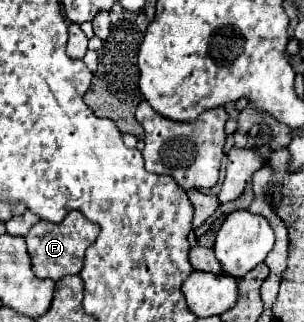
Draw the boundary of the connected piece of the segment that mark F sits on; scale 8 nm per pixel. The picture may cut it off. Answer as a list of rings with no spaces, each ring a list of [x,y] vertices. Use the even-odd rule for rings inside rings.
[[[70,211],[62,223],[50,223],[40,219],[24,237],[28,245],[28,255],[34,265],[34,273],[40,279],[62,279],[66,275],[76,275],[82,269],[84,251],[96,241],[100,233],[100,227],[92,221],[88,221],[80,211]]]

